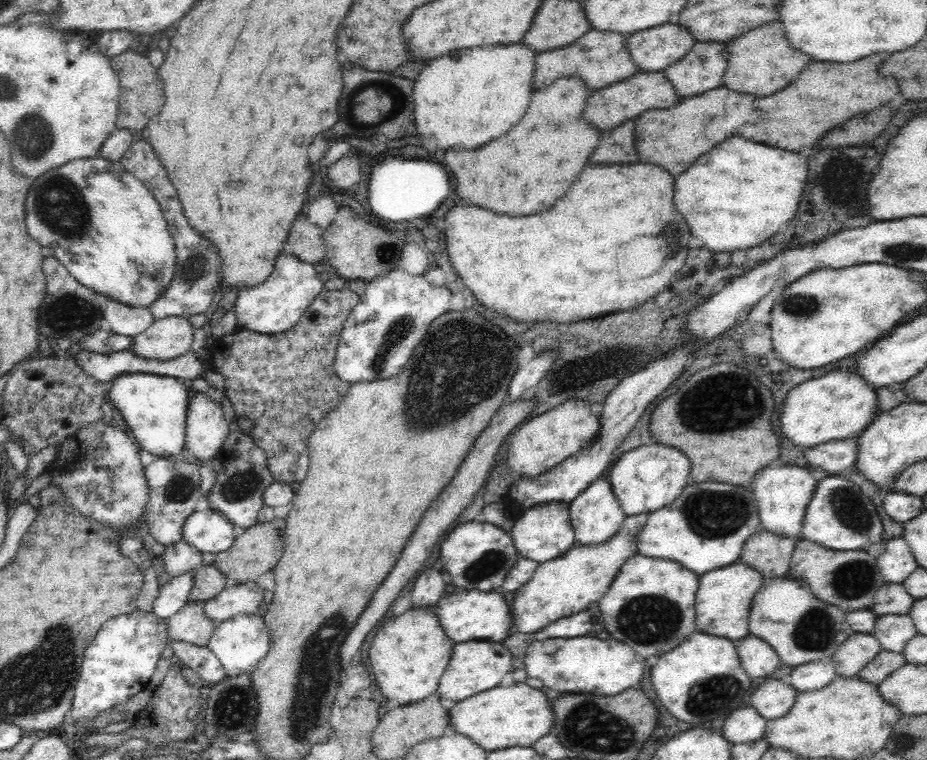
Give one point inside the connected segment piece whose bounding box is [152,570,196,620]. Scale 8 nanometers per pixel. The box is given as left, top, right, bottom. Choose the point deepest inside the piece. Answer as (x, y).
(172, 597)

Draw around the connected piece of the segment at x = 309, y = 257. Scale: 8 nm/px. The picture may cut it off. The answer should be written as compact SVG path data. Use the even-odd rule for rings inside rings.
M304 216L296 218L288 236L288 244L292 244L293 248L292 254L304 263L320 263L326 259L323 234L323 228L310 224Z

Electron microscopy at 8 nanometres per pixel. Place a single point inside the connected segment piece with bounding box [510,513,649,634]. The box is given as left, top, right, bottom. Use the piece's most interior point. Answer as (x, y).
(559, 588)

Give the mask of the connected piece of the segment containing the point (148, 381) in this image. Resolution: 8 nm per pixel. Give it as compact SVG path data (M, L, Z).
M128 372L108 384L107 399L125 420L140 449L157 457L171 457L185 448L188 389L172 376Z

